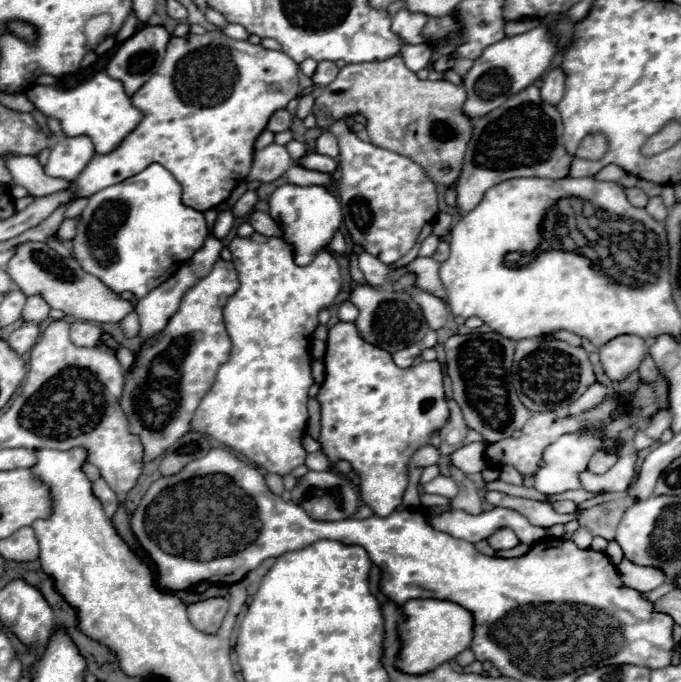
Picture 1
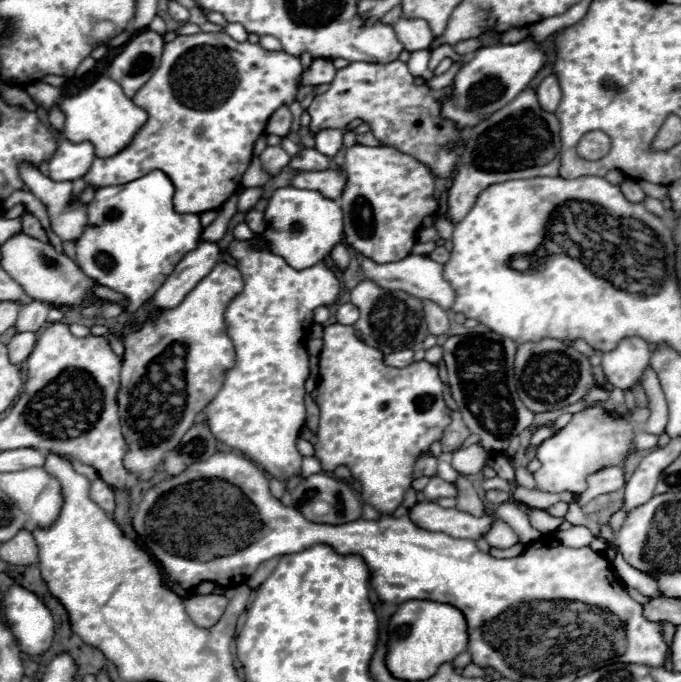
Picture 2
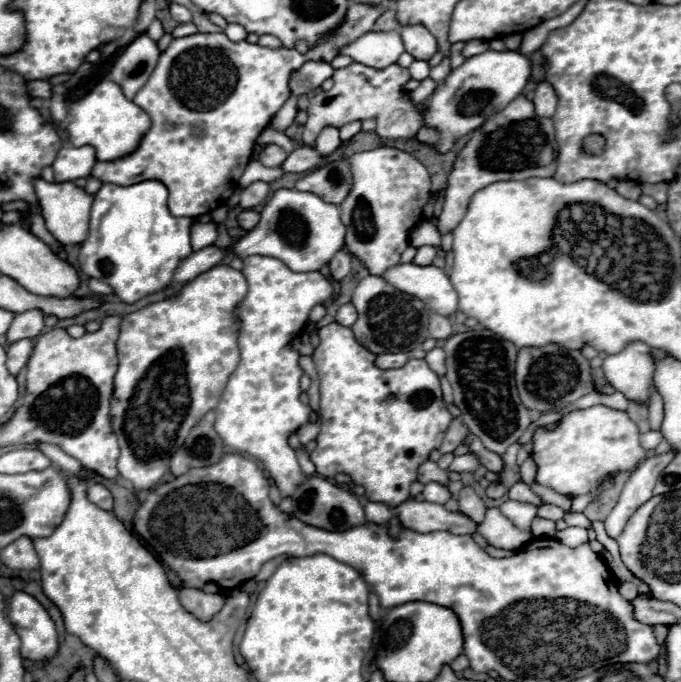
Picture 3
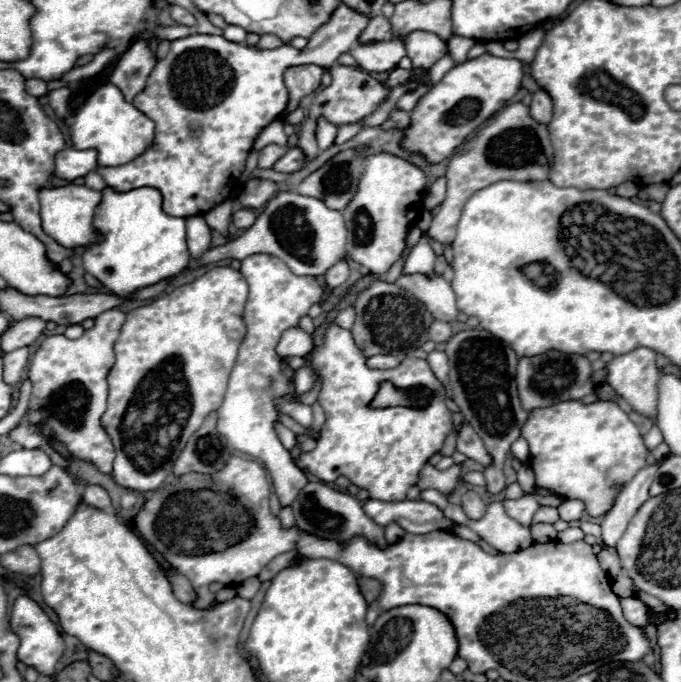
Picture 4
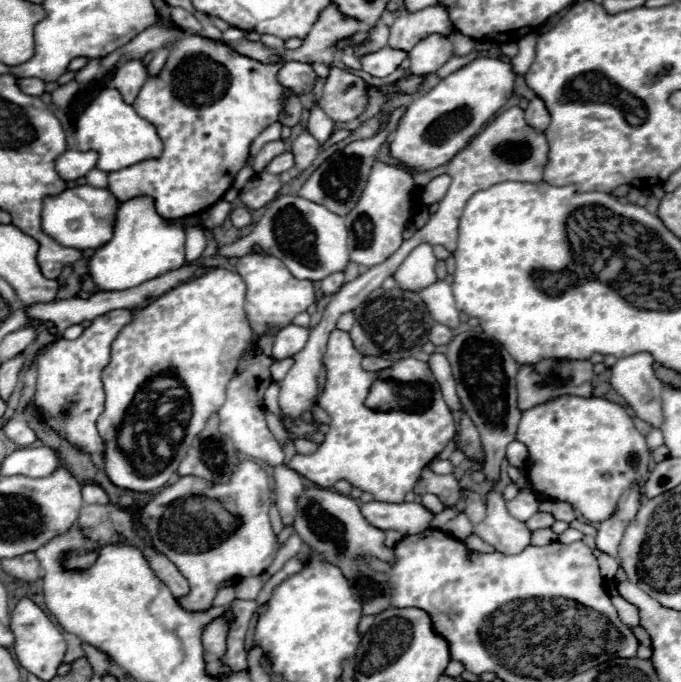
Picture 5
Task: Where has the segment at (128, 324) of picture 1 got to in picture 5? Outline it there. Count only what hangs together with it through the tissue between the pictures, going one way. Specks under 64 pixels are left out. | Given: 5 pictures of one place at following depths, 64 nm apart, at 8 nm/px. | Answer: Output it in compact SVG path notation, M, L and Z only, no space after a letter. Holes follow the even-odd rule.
M136 196L132 200L118 202L112 240L94 250L88 260L88 274L100 290L128 290L184 264L184 226L162 218L150 196Z

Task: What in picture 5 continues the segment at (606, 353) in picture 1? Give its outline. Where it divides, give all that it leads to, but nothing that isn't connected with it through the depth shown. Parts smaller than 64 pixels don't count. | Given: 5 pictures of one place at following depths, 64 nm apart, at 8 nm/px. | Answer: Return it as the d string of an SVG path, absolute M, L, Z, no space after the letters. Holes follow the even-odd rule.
M638 352L618 358L610 368L612 388L634 408L636 416L660 428L664 416L660 406L662 382L654 374L654 358L650 352Z

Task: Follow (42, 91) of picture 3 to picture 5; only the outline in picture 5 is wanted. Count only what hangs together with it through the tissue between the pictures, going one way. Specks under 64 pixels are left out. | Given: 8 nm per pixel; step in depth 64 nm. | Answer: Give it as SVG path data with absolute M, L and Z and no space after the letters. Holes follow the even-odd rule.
M22 78L20 80L20 88L24 94L30 94L30 96L40 96L42 90L44 90L44 82L40 78Z

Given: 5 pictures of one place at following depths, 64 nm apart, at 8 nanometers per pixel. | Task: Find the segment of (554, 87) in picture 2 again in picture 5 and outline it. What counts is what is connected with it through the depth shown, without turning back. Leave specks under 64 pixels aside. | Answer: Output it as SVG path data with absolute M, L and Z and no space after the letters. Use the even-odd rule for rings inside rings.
M534 96L530 100L530 106L526 108L526 122L538 130L546 130L550 124L548 108L544 108L544 100L540 100L538 96Z

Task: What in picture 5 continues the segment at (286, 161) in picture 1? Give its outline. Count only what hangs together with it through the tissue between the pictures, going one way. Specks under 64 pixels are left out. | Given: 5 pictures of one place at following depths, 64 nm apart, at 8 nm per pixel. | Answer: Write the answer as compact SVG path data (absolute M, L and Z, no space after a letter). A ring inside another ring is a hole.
M268 142L260 152L258 152L258 156L256 156L256 160L254 160L254 170L256 172L262 172L276 156L280 156L280 154L284 154L286 152L286 146L284 146L284 142Z

